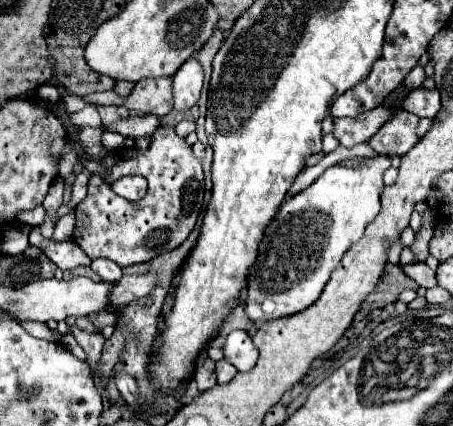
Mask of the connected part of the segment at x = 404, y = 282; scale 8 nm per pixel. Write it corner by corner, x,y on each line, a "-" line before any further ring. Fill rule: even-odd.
386,264
386,272
384,272
382,282
380,282
378,288
364,300
362,310
384,308
384,306
390,304
390,302
396,302
396,300
398,300
398,294
400,294
404,288
416,290
418,284
404,274
402,264

